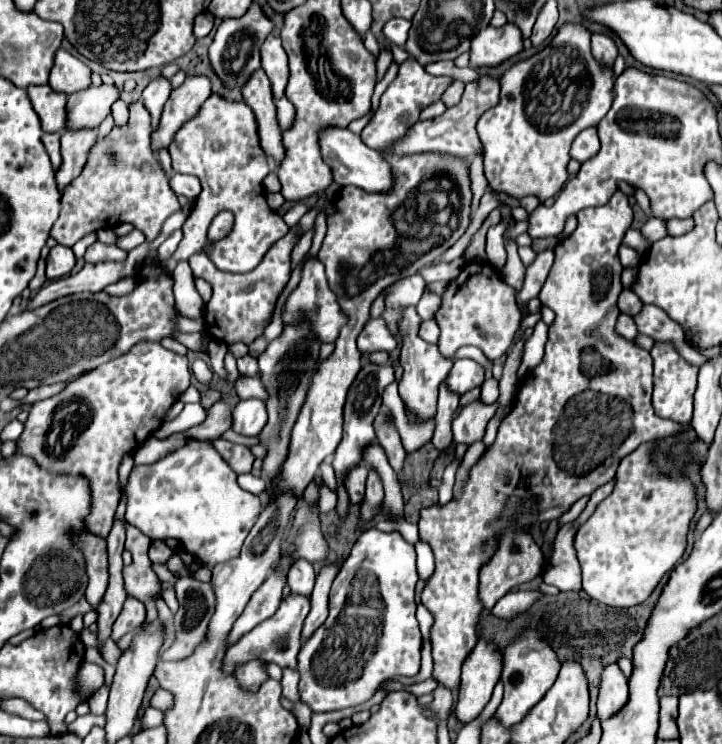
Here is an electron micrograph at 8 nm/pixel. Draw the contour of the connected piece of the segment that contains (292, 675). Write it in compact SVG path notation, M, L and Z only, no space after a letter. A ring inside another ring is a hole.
M283 670L283 678L281 678L281 686L283 686L283 696L299 702L297 696L297 682L299 682L299 672L297 670Z

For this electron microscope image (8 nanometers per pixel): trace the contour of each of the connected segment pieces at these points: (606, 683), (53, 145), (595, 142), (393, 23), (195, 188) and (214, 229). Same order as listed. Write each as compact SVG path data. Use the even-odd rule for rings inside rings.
M607 664L599 682L597 714L601 720L613 716L627 702L627 678L617 664Z
M43 134L43 138L41 138L41 142L45 144L45 150L47 150L47 154L49 154L49 158L51 158L51 164L53 164L53 168L57 170L59 168L59 164L61 164L61 154L59 154L59 136L61 134Z
M591 126L587 130L583 130L583 134L579 134L579 138L575 138L573 148L571 148L571 158L585 162L589 158L593 158L599 150L599 136L597 136L597 128Z
M391 18L389 22L385 22L383 26L383 34L389 42L395 42L399 46L405 46L407 42L407 32L411 28L411 22L405 18Z
M173 174L171 178L171 190L177 196L187 196L189 200L195 200L201 192L201 184L199 178L195 176L185 176L185 174Z
M223 210L223 212L219 212L219 214L213 218L211 226L209 226L209 232L207 232L207 242L217 242L217 240L221 240L223 236L227 236L233 224L234 215L231 214L230 211Z

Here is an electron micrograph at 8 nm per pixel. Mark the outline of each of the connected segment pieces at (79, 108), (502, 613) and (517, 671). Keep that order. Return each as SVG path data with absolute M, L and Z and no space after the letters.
M89 86L87 90L81 90L77 94L71 94L67 98L67 130L85 130L85 128L97 128L101 120L111 112L111 104L117 100L117 88L115 86Z
M517 591L505 594L495 606L493 606L493 614L499 618L511 618L523 610L527 610L537 598L543 594L540 591Z
M527 632L525 638L521 636L519 642L511 644L505 652L505 666L503 666L503 676L501 676L501 680L505 684L505 694L503 694L503 700L497 708L497 712L493 714L493 718L507 728L519 724L527 716L527 712L541 702L543 694L547 694L547 690L553 686L553 682L559 674L559 668L561 668L561 664L557 660L555 652L545 642L535 638L533 632Z

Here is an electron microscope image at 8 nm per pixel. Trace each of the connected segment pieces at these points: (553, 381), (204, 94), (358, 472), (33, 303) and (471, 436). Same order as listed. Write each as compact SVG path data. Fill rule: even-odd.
M619 190L613 194L613 198L607 204L581 210L577 214L577 220L579 224L575 232L563 238L555 246L553 268L539 292L539 300L555 312L555 320L549 326L549 338L545 344L545 356L541 366L535 366L535 370L519 382L519 390L515 394L511 412L501 422L495 442L471 466L467 480L461 486L461 494L451 498L445 506L435 504L435 506L423 508L419 516L419 538L421 542L429 544L435 554L435 572L427 580L421 594L421 602L433 614L433 626L431 626L431 646L433 646L433 662L435 662L433 680L437 680L437 684L455 692L459 690L461 666L477 644L475 626L477 626L479 614L483 612L483 602L479 598L479 568L483 566L483 562L487 562L487 558L493 552L495 532L501 526L497 524L497 516L503 510L507 496L513 494L513 486L507 486L505 482L507 478L511 478L511 482L515 484L517 480L515 468L519 466L519 472L527 478L529 490L533 492L533 496L529 496L525 504L521 524L535 524L537 520L539 522L557 520L579 498L589 496L599 486L607 484L615 476L623 456L631 454L633 450L637 450L641 444L649 440L673 436L683 430L673 420L663 420L655 416L653 412L651 354L645 348L637 346L635 340L627 340L615 332L615 322L621 314L617 308L617 298L623 290L621 262L619 262L617 250L623 242L625 232L629 230L633 222L633 210L629 206L627 196ZM585 348L593 348L609 364L607 372L593 374L587 368L583 368L581 352Z
M187 76L187 80L175 88L163 108L159 130L153 132L153 150L161 146L169 146L173 134L179 130L183 122L193 118L199 106L211 94L211 80L207 76Z
M363 464L353 466L353 468L347 472L345 486L347 486L347 494L349 494L349 498L351 498L353 504L361 504L361 500L363 500L367 474L369 474L369 470L367 470Z
M175 212L175 214L171 214L167 220L165 220L165 224L163 224L163 228L161 228L161 234L153 240L153 242L147 242L147 244L141 244L141 246L137 246L135 250L131 250L129 252L129 256L127 256L127 260L123 262L123 264L119 264L119 262L99 262L99 264L85 264L79 272L71 272L71 274L67 274L67 276L63 276L63 278L57 278L57 280L51 280L49 284L45 284L35 296L33 296L33 300L29 300L29 304L27 304L27 308L25 310L35 310L37 306L43 306L43 304L47 304L47 302L53 302L55 298L63 298L63 296L69 296L69 294L79 294L79 292L101 292L105 286L109 286L109 284L113 284L113 282L117 282L119 278L125 278L125 276L135 276L137 274L137 268L143 264L143 258L151 252L151 250L157 250L159 248L159 244L167 238L167 236L171 236L171 232L175 232L177 228L181 228L183 226L183 222L187 220L187 214L185 212Z
M479 398L467 406L463 406L457 414L457 418L453 420L453 440L455 444L463 442L463 444L473 444L477 440L483 438L485 434L485 426L491 420L491 416L495 414L497 404L485 404L479 402Z

